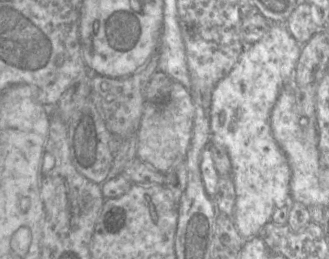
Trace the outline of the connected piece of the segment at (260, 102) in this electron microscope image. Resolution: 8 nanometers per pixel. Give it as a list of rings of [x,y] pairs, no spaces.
[[[271,23],[269,30],[257,42],[248,45],[232,70],[214,87],[211,99],[211,139],[227,151],[231,166],[231,178],[236,192],[234,212],[231,218],[243,239],[258,236],[274,211],[290,203],[291,168],[286,155],[275,141],[270,115],[276,100],[288,82],[291,82],[300,57],[302,45],[289,33],[286,24]]]

